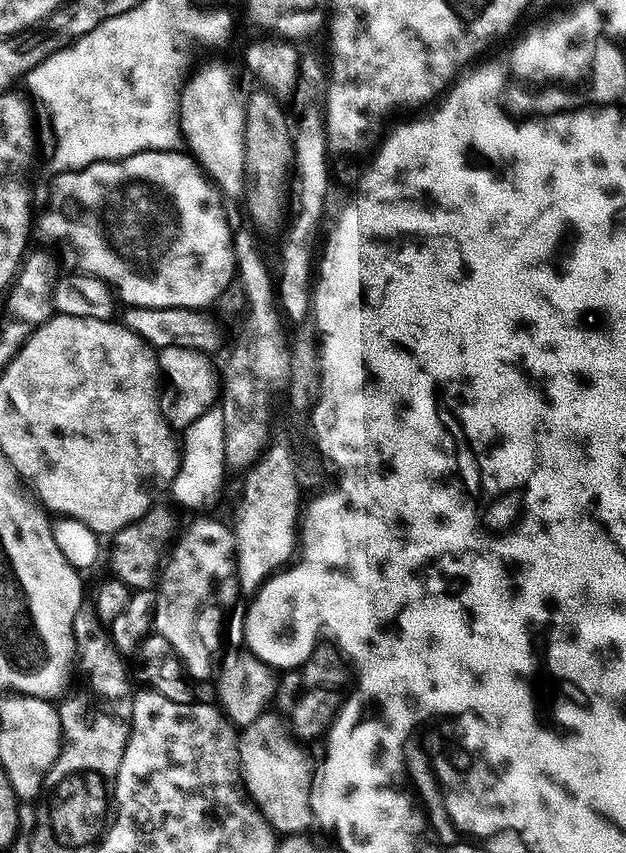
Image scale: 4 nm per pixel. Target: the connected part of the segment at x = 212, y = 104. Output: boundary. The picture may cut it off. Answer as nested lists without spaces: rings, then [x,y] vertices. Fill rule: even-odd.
[[[208,64],[193,71],[180,90],[180,135],[193,160],[204,170],[204,175],[220,189],[225,197],[243,197],[246,192],[246,146],[244,145],[245,101],[236,89],[236,76],[224,64]]]

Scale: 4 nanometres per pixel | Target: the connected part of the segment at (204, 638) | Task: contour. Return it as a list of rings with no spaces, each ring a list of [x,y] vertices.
[[[200,514],[188,524],[188,529],[180,536],[180,541],[170,548],[172,557],[163,565],[164,581],[160,584],[160,592],[156,596],[154,609],[154,628],[159,636],[166,638],[170,646],[178,654],[184,664],[184,670],[193,681],[199,682],[213,675],[212,648],[216,648],[224,640],[224,627],[228,624],[228,608],[236,604],[238,589],[236,586],[236,550],[232,546],[232,530],[227,523],[211,520],[211,515]]]

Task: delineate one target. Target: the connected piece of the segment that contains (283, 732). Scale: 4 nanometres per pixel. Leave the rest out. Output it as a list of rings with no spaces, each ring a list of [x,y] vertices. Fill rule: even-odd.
[[[265,712],[260,718],[255,719],[237,735],[237,763],[240,771],[240,780],[255,807],[260,808],[261,813],[273,831],[281,835],[299,835],[305,833],[309,825],[313,823],[312,808],[309,806],[309,798],[312,786],[308,783],[308,768],[314,764],[308,762],[311,753],[292,734],[285,719],[277,713]]]

